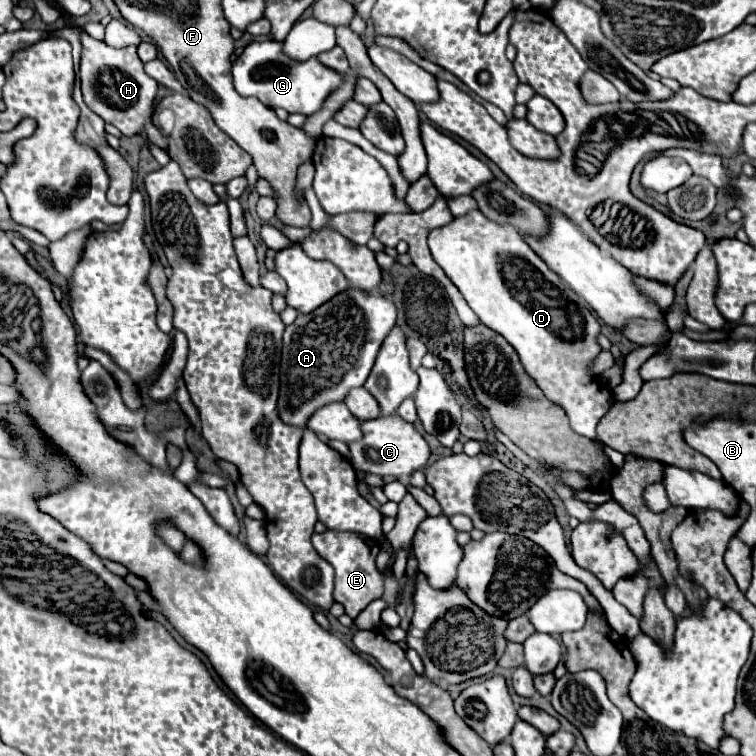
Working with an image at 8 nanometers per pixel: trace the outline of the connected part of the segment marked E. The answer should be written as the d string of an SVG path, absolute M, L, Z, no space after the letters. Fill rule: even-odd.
M326 530L322 534L312 536L312 544L316 552L328 560L336 572L336 586L334 586L334 600L340 602L346 608L346 614L350 618L356 618L372 600L382 596L384 582L380 572L376 570L376 554L380 548L376 548L376 542L368 546L366 538L356 532L334 532Z

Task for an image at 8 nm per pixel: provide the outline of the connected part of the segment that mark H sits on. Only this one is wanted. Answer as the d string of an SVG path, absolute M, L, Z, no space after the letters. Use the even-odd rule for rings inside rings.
M82 32L82 48L84 48L80 62L82 96L90 110L94 110L106 122L114 124L126 136L134 136L146 130L146 138L166 150L166 140L152 126L152 110L158 92L158 82L144 72L144 64L136 54L136 46L114 50L112 46L98 42L90 38L86 32Z

